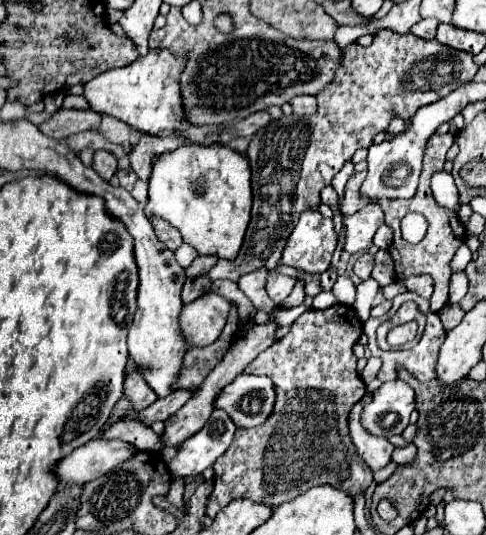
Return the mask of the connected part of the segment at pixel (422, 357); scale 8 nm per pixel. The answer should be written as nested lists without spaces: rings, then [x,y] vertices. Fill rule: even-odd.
[[[396,297],[396,299],[394,299],[394,307],[390,309],[390,313],[386,313],[386,315],[382,315],[382,317],[376,317],[376,319],[370,317],[370,319],[364,323],[364,333],[368,335],[368,349],[370,349],[370,353],[372,353],[374,357],[380,357],[380,359],[382,359],[382,369],[380,369],[380,373],[378,373],[378,379],[380,379],[380,381],[392,381],[392,379],[396,379],[396,377],[398,377],[398,375],[396,375],[396,367],[398,367],[398,365],[404,365],[418,381],[430,381],[430,379],[436,377],[436,371],[434,371],[434,367],[436,367],[436,357],[438,357],[438,349],[440,349],[440,345],[442,345],[442,341],[444,341],[444,337],[446,337],[446,331],[444,331],[444,327],[442,327],[440,317],[430,311],[426,299],[422,299],[422,297]],[[404,301],[414,301],[414,303],[418,305],[418,309],[428,317],[426,329],[424,329],[418,345],[412,347],[410,351],[382,351],[382,349],[378,349],[378,345],[376,345],[376,327],[378,327],[380,323],[384,323]]]

